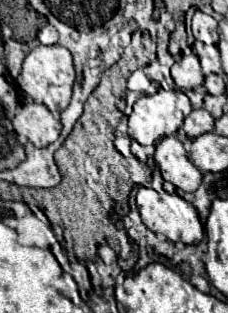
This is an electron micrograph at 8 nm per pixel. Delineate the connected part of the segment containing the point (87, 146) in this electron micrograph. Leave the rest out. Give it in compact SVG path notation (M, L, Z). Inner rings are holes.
M147 31L134 32L131 43L124 50L122 58L104 71L100 83L85 102L78 123L74 125L72 133L64 141L62 149L58 149L54 155L62 175L60 185L54 189L38 189L34 193L36 205L44 211L48 221L52 225L62 227L66 251L74 254L81 261L95 261L98 247L110 243L118 251L120 267L124 271L130 271L136 263L136 257L130 257L130 243L122 227L122 213L124 213L124 203L128 203L131 190L135 186L142 186L149 182L152 170L135 156L125 158L118 155L112 141L115 140L114 131L124 115L117 108L116 102L120 100L120 95L123 98L127 93L128 76L156 58L156 42L151 39L150 34ZM96 89L102 89L102 91L96 91ZM92 199L98 199L98 201L92 203ZM102 203L104 203L104 209L100 209Z

